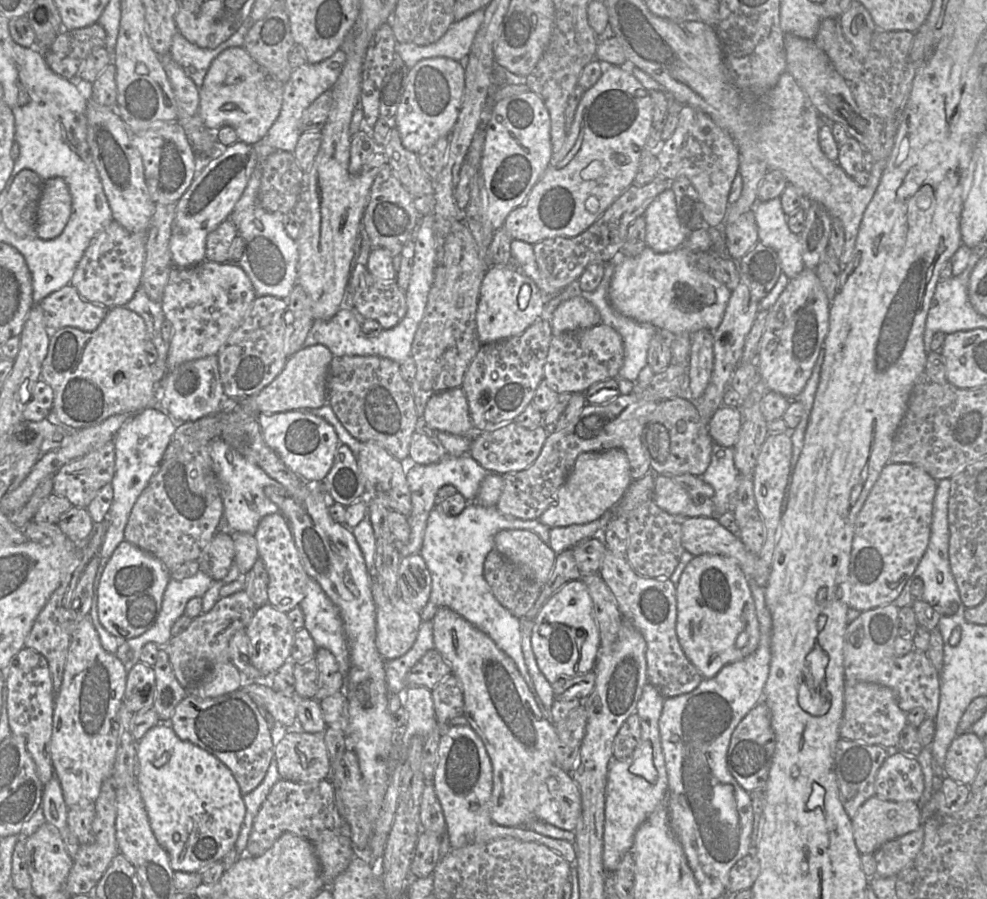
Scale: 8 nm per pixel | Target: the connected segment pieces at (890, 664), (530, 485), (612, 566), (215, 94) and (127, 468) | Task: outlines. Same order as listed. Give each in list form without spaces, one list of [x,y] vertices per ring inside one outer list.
[[[885,604],[861,611],[860,615],[847,625],[844,634],[843,661],[845,679],[848,683],[868,682],[890,688],[897,697],[899,708],[908,713],[922,707],[926,718],[936,718],[940,697],[939,672],[933,666],[926,652],[913,649],[903,656],[897,656],[894,641],[898,634],[899,608]]]
[[[632,393],[620,394],[602,405],[586,404],[580,414],[561,430],[550,430],[537,459],[522,471],[503,474],[504,487],[496,503],[504,516],[523,520],[538,519],[553,503],[559,488],[568,478],[577,457],[585,452],[620,449],[628,457],[632,480],[649,472],[650,462],[644,452],[641,434],[647,417],[659,402],[638,398]]]
[[[607,550],[602,559],[599,575],[612,594],[623,620],[629,621],[646,642],[647,680],[664,698],[687,694],[704,679],[682,650],[676,633],[676,585],[669,579],[648,578],[638,575],[625,556]]]
[[[242,46],[227,48],[211,62],[204,82],[199,87],[199,116],[205,127],[212,132],[228,125],[234,128],[239,141],[249,145],[258,144],[280,113],[284,84],[270,76]]]
[[[151,407],[140,411],[126,422],[114,437],[115,445],[115,474],[112,479],[113,500],[106,517],[108,529],[99,550],[99,566],[93,583],[93,598],[89,617],[96,629],[104,650],[115,654],[120,641],[110,634],[98,619],[98,587],[102,573],[115,549],[124,541],[124,531],[132,508],[138,497],[147,487],[154,474],[158,471],[163,455],[177,428],[176,421],[161,407]]]

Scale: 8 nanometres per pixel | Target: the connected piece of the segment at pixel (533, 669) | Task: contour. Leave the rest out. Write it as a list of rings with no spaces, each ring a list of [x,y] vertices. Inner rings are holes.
[[[524,617],[521,620],[521,647],[523,658],[533,682],[535,690],[539,695],[543,704],[551,710],[554,702],[554,692],[551,684],[540,671],[531,645],[531,634],[533,629],[534,620]]]

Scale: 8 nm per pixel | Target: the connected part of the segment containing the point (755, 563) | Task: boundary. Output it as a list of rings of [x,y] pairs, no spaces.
[[[688,517],[685,518],[682,525],[682,545],[686,552],[694,557],[702,554],[715,554],[727,557],[733,560],[749,581],[765,587],[770,566],[767,566],[759,556],[751,553],[739,537],[733,535],[714,517]]]

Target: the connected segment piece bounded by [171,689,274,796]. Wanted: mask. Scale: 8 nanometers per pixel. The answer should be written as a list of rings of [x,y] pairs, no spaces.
[[[242,689],[213,698],[200,698],[195,694],[188,693],[176,706],[171,718],[171,727],[181,740],[198,745],[225,764],[238,782],[243,796],[261,783],[274,757],[270,727],[256,703]]]

